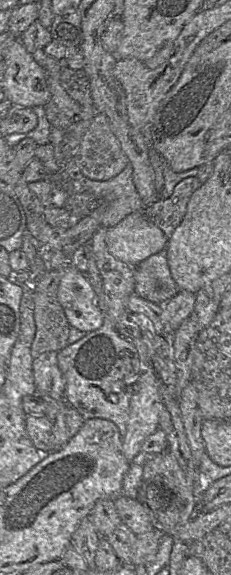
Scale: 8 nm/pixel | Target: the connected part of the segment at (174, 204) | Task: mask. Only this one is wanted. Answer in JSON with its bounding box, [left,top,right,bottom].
[143,177,202,240]

